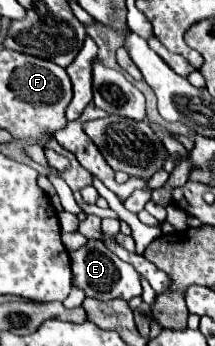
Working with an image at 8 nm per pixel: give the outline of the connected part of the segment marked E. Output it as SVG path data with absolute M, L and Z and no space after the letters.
M89 240L83 248L71 252L69 256L71 256L71 270L73 270L73 276L75 276L75 284L79 288L83 288L87 296L89 296L89 290L101 290L103 292L101 300L123 298L125 302L129 302L131 298L141 296L141 292L143 292L141 280L139 280L139 274L135 272L135 268L125 264L123 260L119 260L113 252L109 252L103 242Z

